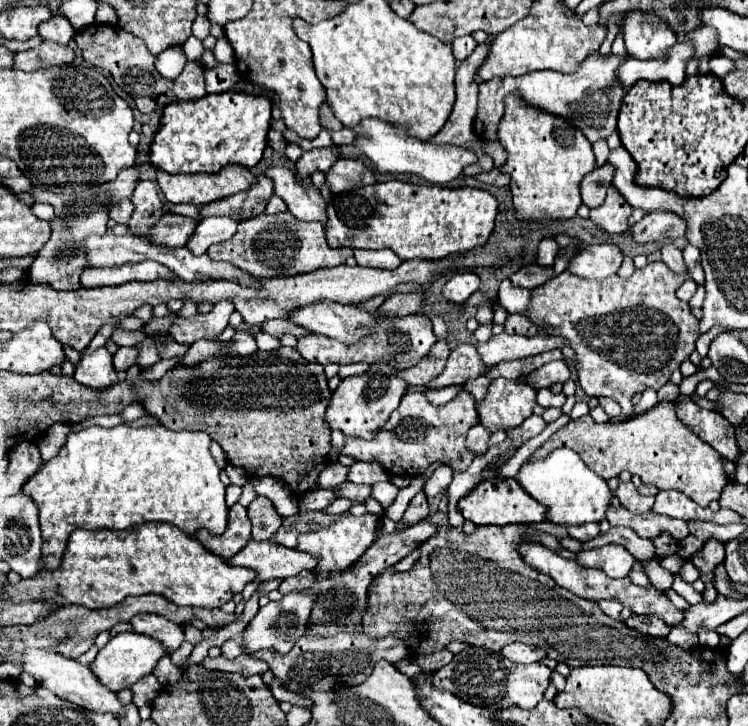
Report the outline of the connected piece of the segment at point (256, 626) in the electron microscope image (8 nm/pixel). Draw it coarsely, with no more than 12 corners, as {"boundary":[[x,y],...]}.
{"boundary":[[314,595],[260,607],[244,629],[244,655],[286,655],[306,633]]}

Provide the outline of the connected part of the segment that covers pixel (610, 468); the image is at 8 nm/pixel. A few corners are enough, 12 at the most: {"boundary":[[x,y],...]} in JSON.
{"boundary":[[674,403],[620,423],[590,415],[530,461],[576,451],[602,479],[620,471],[708,507],[728,485],[720,453]]}

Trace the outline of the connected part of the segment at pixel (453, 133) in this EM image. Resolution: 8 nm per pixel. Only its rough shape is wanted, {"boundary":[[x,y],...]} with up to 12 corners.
{"boundary":[[490,41],[458,65],[456,103],[442,131],[430,141],[464,145],[476,139],[476,71]]}

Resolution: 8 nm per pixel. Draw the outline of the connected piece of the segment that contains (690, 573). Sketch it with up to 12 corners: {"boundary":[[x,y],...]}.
{"boundary":[[690,559],[682,561],[681,578],[690,584],[700,577]]}

